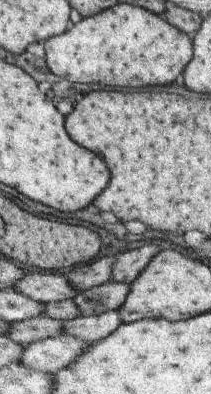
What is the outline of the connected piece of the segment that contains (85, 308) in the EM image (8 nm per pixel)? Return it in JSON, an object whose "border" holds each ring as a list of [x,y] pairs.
{"border":[[[106,282],[91,290],[76,293],[74,301],[81,315],[98,315],[103,311],[118,310],[131,290],[130,284]]]}

